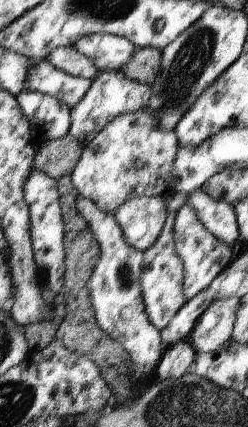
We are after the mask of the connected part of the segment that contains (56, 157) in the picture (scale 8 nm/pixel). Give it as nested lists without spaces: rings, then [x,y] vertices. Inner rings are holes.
[[[68,133],[64,138],[42,145],[36,153],[33,167],[55,180],[70,176],[81,158],[83,148],[84,145]]]

